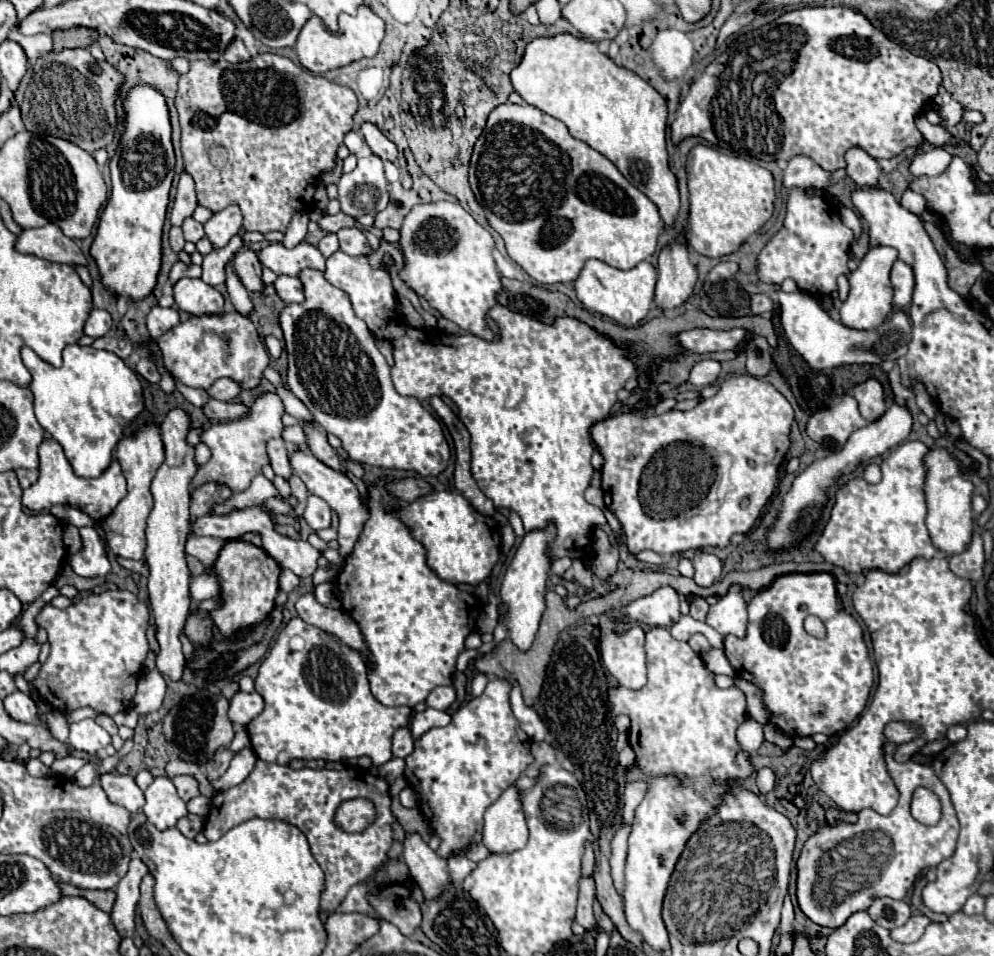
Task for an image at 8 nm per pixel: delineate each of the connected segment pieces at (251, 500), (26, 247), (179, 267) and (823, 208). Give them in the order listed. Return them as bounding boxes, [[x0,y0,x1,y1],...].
[[214,473,278,515],[16,223,86,265],[170,261,202,283],[758,189,854,297]]

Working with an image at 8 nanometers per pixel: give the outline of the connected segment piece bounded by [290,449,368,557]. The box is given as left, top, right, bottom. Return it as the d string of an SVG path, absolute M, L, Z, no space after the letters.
M300 449L290 453L290 465L292 465L292 471L304 481L308 491L322 497L324 501L328 501L328 505L338 513L338 517L340 517L340 527L338 527L340 547L338 547L338 553L342 557L348 557L352 553L352 547L354 547L356 539L358 539L358 533L362 531L362 523L368 517L368 509L366 509L364 503L360 503L360 495L358 495L356 485L346 477L346 473L340 473L340 471L324 465L312 453L306 453L306 451L300 451Z

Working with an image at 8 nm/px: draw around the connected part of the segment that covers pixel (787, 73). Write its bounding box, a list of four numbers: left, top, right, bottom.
[672,5,942,171]

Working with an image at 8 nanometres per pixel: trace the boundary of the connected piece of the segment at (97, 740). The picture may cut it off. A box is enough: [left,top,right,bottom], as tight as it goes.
[68,719,110,753]

